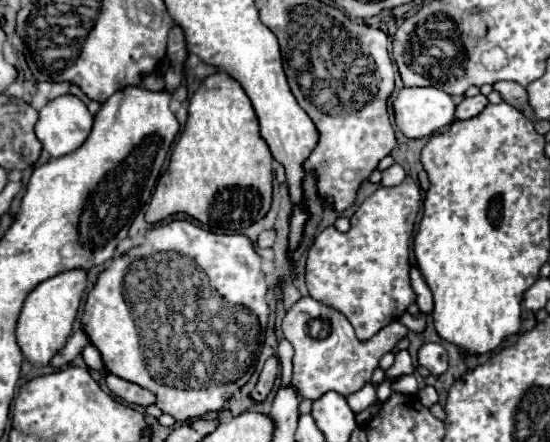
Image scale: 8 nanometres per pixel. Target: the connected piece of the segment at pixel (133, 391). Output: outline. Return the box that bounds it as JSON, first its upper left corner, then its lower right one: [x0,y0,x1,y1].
[107,375,155,407]

